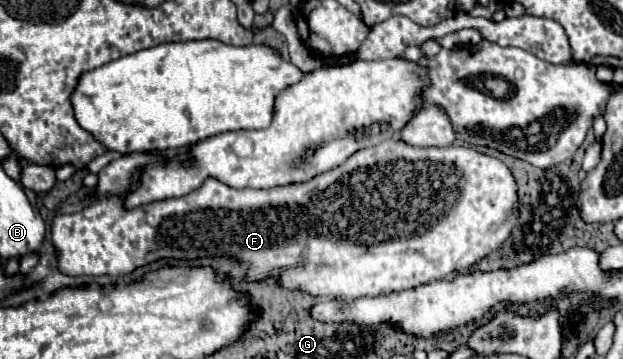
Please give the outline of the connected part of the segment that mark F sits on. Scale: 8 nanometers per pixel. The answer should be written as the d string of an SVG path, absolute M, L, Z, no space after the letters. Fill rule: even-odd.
M385 140L377 146L359 150L357 154L349 156L341 166L315 176L309 182L303 184L291 184L291 186L281 186L281 188L271 188L271 190L235 190L225 186L223 182L217 182L213 178L207 178L205 184L183 196L183 198L171 198L171 200L161 200L153 202L145 208L135 208L135 210L125 210L121 196L113 198L99 198L85 206L81 212L75 214L59 214L51 222L51 240L57 250L57 264L59 272L69 274L69 276L81 276L81 274L111 274L111 276L123 276L133 272L139 266L151 264L157 258L199 258L199 256L223 256L229 254L237 258L239 262L249 262L249 280L261 280L265 276L279 276L279 282L287 288L303 288L309 294L317 294L323 298L331 296L343 296L343 298L363 298L363 296L377 296L383 292L399 292L399 290L409 290L413 286L423 286L425 282L433 282L437 278L449 278L453 272L471 266L473 262L481 260L487 256L491 250L499 248L505 238L511 234L511 228L515 226L517 220L517 186L515 180L509 172L509 168L491 156L479 154L471 148L463 146L445 146L445 148L415 148L407 146L399 140Z

